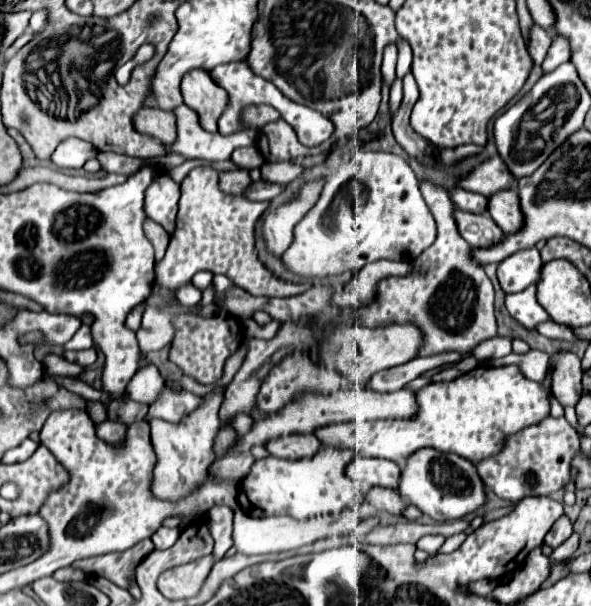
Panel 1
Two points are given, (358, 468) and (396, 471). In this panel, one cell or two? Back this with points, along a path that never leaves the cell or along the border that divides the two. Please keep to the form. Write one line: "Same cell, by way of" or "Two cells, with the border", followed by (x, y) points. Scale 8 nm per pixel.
Same cell, by way of (362, 464)

